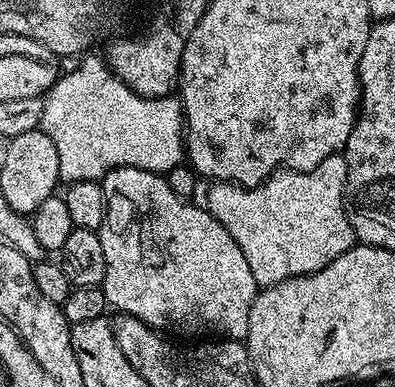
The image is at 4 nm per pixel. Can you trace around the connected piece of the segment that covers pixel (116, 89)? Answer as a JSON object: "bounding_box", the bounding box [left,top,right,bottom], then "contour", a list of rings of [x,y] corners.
{"bounding_box":[40,53,186,185],"contour":[[[88,53],[79,60],[73,71],[59,76],[51,89],[43,96],[40,127],[54,141],[58,149],[60,178],[71,185],[81,181],[103,180],[107,171],[115,167],[137,167],[146,171],[167,173],[181,166],[186,159],[184,138],[184,106],[175,94],[160,99],[147,99],[130,89],[112,72],[103,58]]]}

